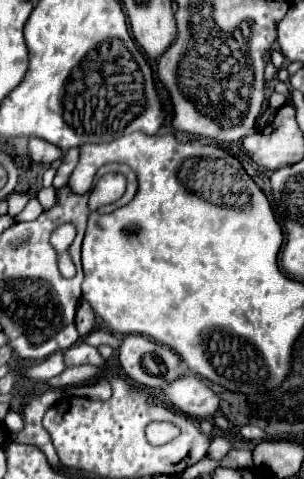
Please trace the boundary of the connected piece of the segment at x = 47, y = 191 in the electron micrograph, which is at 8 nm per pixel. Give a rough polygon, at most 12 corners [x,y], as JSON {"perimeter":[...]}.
{"perimeter":[[53,186],[42,188],[37,198],[45,210],[57,201]]}

